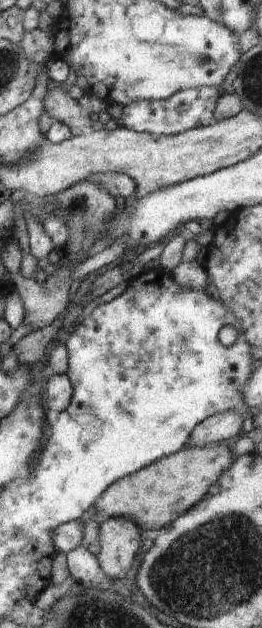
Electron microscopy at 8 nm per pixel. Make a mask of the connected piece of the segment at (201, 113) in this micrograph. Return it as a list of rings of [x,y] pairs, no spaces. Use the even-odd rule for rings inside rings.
[[[201,87],[179,90],[168,98],[158,100],[137,100],[126,105],[119,116],[120,126],[137,133],[151,135],[177,135],[196,127],[214,124],[216,120],[215,109],[220,98],[217,87]]]

